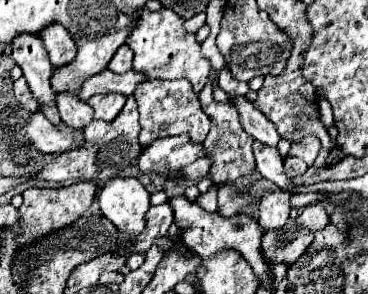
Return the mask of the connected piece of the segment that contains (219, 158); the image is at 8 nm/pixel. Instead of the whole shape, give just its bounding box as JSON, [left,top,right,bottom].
[203,101,255,187]

